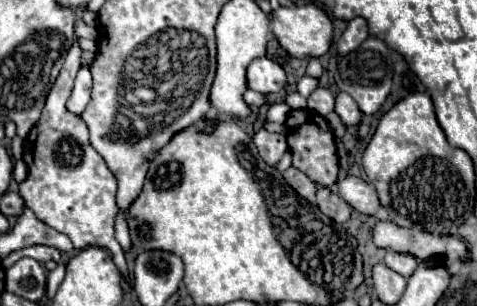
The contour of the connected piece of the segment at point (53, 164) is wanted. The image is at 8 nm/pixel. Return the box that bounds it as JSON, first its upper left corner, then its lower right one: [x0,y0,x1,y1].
[19,43,127,275]

